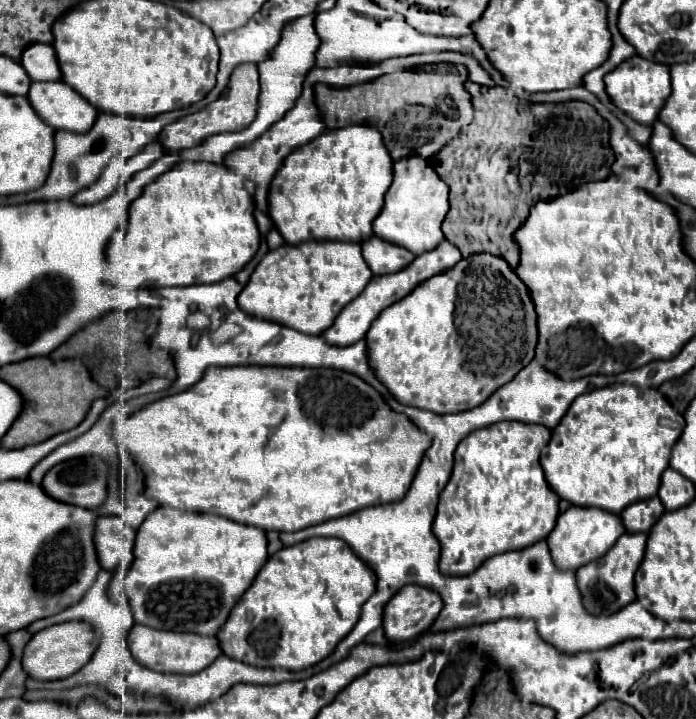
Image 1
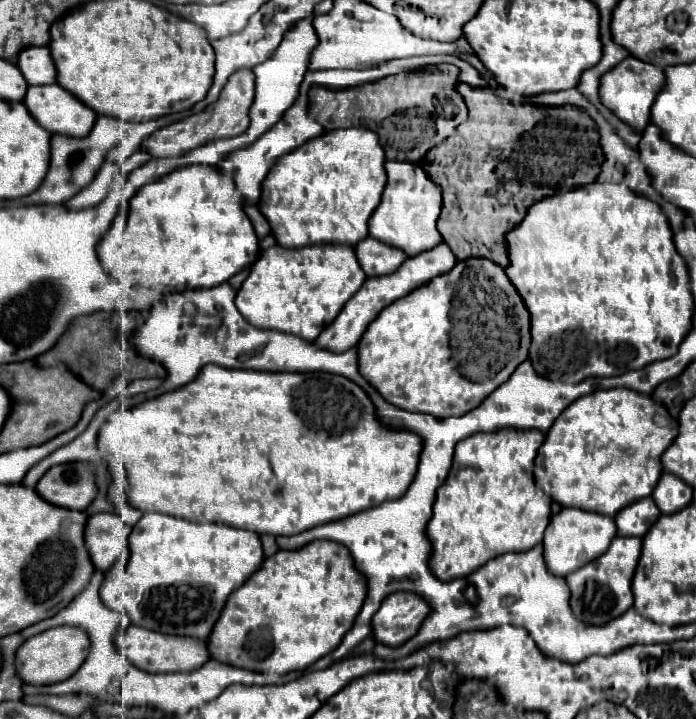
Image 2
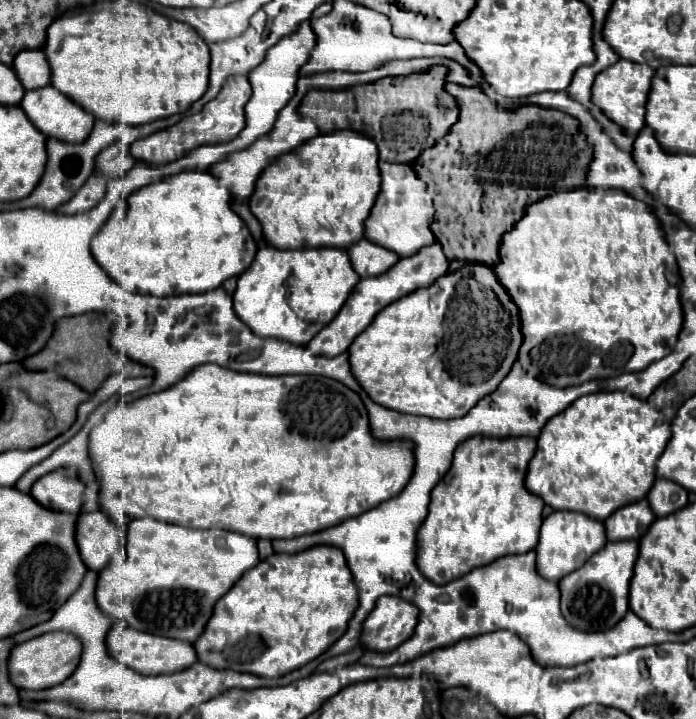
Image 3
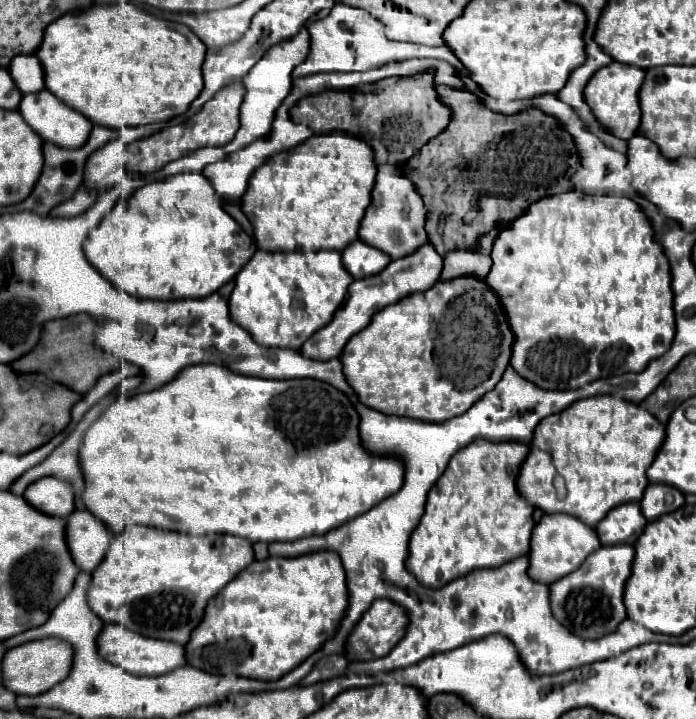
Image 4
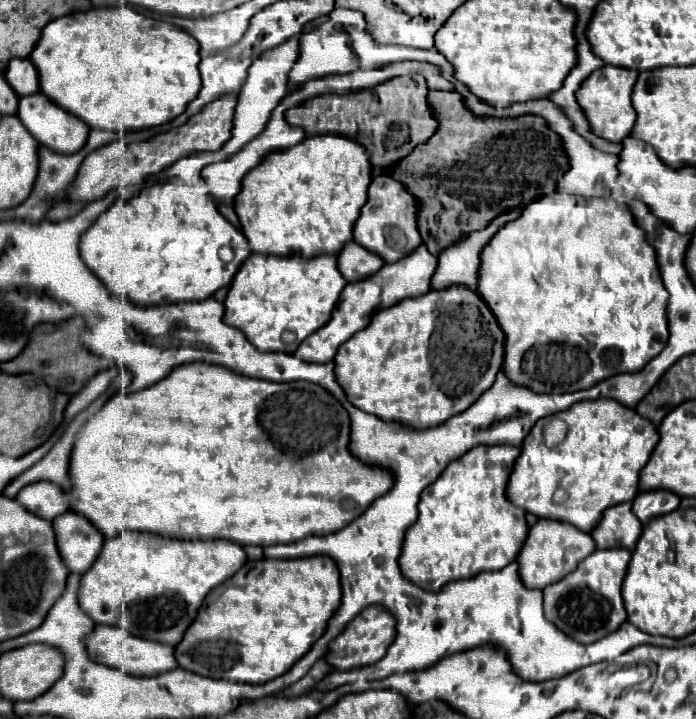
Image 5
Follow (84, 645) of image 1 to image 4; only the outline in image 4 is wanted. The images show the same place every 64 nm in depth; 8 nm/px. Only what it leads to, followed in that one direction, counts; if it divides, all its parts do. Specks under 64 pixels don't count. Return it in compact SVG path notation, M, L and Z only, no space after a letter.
M34 640L22 646L16 646L4 654L2 660L2 684L12 690L16 696L36 696L56 686L64 676L68 676L72 664L72 648L62 640Z

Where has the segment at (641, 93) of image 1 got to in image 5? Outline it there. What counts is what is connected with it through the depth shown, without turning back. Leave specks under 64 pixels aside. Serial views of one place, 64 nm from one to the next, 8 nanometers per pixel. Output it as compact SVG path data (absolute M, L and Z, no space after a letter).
M602 66L600 70L592 72L576 92L576 102L580 104L592 134L608 140L608 142L622 142L636 120L636 112L630 104L630 94L632 94L632 84L636 82L638 72L626 70L626 68L616 68L616 66Z

